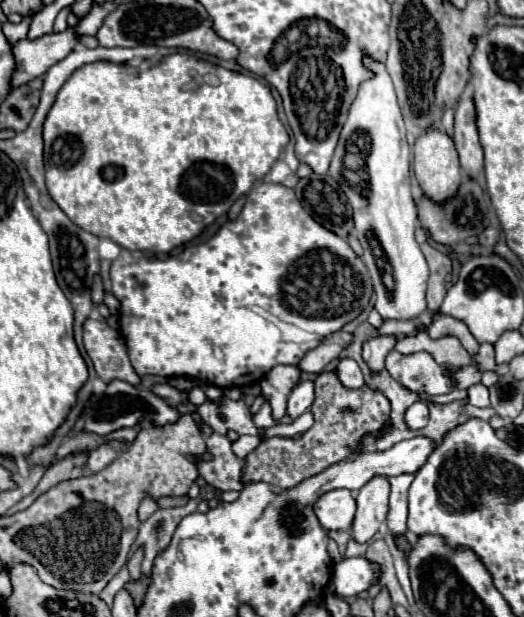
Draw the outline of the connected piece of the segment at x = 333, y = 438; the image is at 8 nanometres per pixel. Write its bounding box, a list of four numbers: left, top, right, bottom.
[244,371,390,489]

